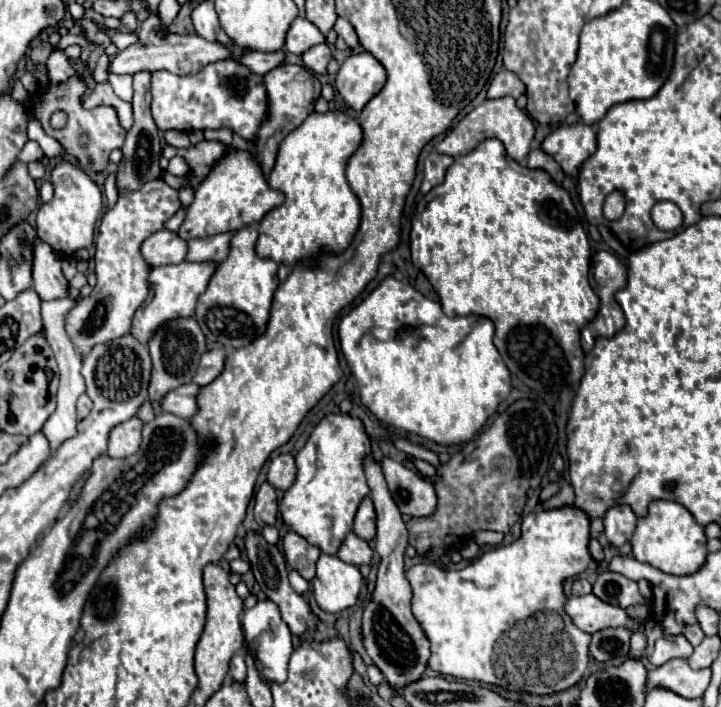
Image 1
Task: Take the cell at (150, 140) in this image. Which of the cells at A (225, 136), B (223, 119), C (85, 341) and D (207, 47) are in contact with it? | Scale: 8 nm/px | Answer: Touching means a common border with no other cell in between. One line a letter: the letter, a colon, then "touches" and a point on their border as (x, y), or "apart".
A: apart
B: touches (150, 102)
C: touches (142, 185)
D: touches (142, 70)

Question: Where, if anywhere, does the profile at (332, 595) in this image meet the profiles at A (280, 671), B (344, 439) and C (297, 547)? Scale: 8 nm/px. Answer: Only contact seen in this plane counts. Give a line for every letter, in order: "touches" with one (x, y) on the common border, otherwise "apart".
A: apart
B: touches (328, 554)
C: touches (315, 566)

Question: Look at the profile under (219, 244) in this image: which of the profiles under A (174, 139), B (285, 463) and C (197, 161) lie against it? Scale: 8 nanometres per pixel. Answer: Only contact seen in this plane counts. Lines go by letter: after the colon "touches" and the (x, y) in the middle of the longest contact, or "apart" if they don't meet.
A: apart
B: apart
C: apart

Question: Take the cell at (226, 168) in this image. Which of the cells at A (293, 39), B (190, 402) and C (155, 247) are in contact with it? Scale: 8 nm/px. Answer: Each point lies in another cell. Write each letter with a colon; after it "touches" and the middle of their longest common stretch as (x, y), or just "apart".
A: apart
B: apart
C: touches (182, 237)

